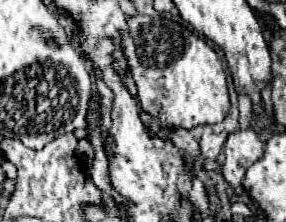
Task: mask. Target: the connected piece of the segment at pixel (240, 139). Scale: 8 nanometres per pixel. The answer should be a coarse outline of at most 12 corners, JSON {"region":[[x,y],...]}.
{"region":[[253,129],[225,143],[223,177],[243,187],[245,171],[263,155]]}

